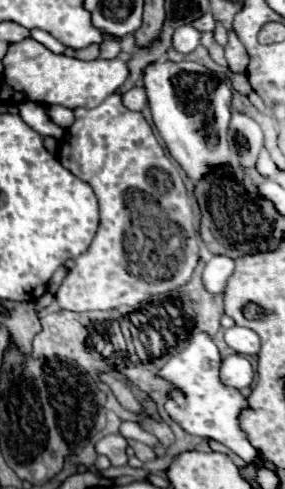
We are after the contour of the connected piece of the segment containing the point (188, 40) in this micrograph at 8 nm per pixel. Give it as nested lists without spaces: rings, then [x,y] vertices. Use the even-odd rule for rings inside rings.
[[[179,26],[173,34],[173,48],[181,54],[189,54],[199,46],[201,32],[195,30],[193,26]]]

